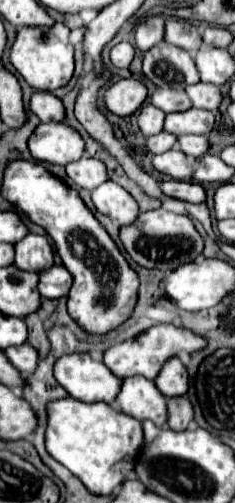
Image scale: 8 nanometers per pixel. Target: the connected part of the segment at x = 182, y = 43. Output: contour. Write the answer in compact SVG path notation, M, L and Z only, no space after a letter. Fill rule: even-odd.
M177 18L167 20L165 42L173 44L177 48L183 48L187 52L197 52L203 44L199 28L187 20L177 20Z

